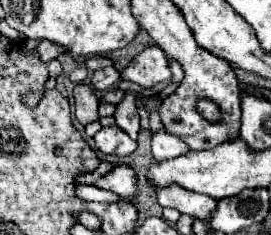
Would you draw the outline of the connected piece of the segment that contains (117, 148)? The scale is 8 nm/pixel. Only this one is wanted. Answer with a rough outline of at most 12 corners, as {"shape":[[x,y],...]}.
{"shape":[[117,126],[101,128],[95,144],[103,154],[127,156],[137,142]]}

